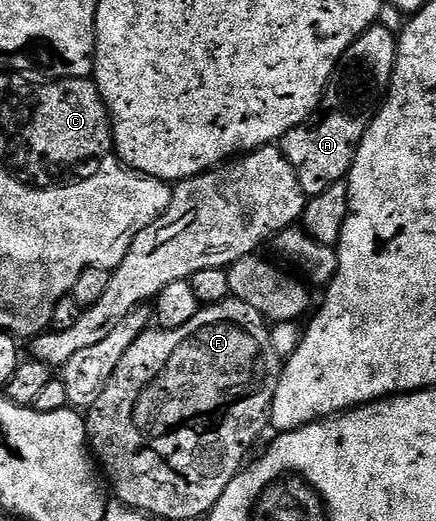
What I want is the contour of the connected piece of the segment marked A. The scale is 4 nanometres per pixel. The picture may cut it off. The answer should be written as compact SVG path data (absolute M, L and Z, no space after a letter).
M373 26L363 32L353 44L342 54L342 58L336 63L336 71L332 74L332 83L324 91L324 97L320 100L320 106L308 117L304 123L290 130L278 142L278 147L284 153L284 157L294 166L294 174L298 174L298 182L302 186L305 197L311 198L322 194L322 190L330 190L330 186L341 183L352 169L352 163L356 157L358 146L380 110L384 97L388 95L388 83L392 80L394 66L396 65L397 33L388 28Z

